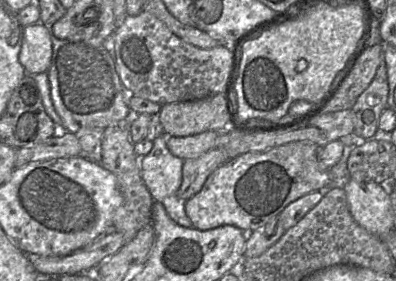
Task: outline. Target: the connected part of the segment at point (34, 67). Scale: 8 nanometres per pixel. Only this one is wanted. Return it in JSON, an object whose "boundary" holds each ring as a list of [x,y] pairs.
{"boundary":[[[38,22],[23,28],[19,60],[25,74],[47,72],[52,54],[52,41],[43,23]]]}

